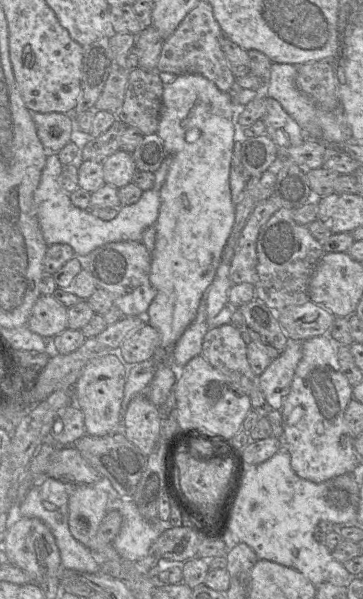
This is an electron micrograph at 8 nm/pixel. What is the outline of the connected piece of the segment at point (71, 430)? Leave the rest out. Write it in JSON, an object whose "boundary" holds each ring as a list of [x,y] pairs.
{"boundary":[[[68,406],[60,410],[52,424],[49,440],[59,446],[73,445],[86,434],[84,415],[78,406]]]}

